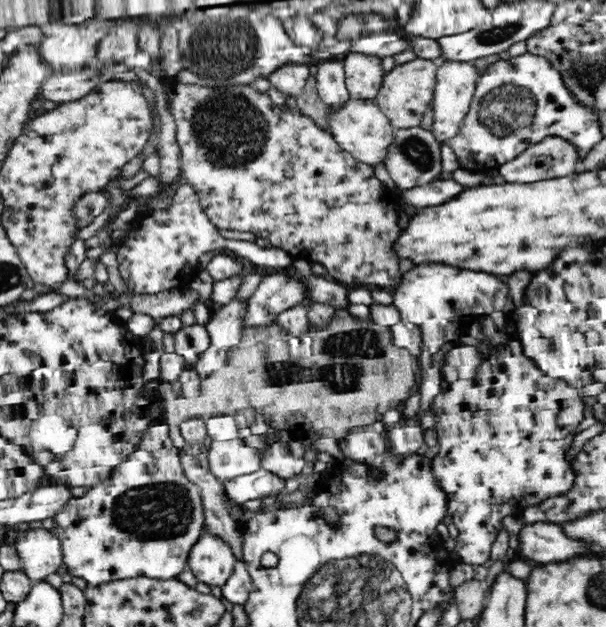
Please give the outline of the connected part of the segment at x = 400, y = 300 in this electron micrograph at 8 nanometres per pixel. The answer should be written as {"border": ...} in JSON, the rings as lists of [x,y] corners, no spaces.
{"border":[[[422,262],[404,273],[402,284],[393,294],[393,305],[405,323],[414,323],[422,333],[422,350],[418,357],[420,371],[432,366],[432,356],[448,342],[458,338],[460,329],[458,320],[462,316],[480,316],[492,314],[504,308],[508,300],[508,285],[499,279],[499,275],[474,269],[460,268],[444,262]]]}

